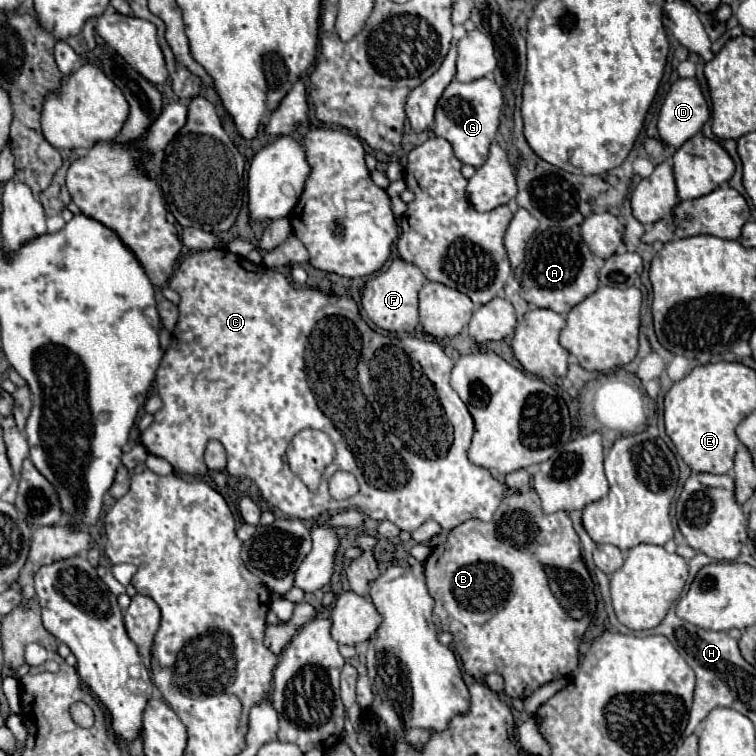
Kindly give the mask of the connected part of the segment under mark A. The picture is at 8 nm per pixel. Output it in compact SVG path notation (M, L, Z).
M551 227L551 229L541 231L531 241L527 263L521 277L521 289L519 289L519 295L527 303L535 307L551 309L565 317L577 303L589 297L597 287L599 287L599 279L597 279L593 253L585 245L577 229Z

